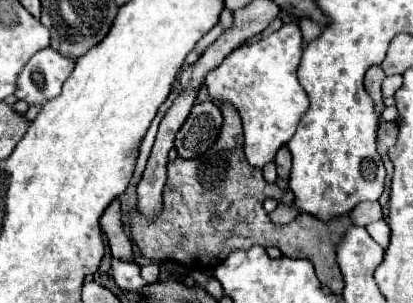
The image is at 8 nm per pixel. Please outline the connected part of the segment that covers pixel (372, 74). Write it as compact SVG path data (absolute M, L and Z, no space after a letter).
M380 66L376 68L370 68L366 72L366 78L364 78L364 86L366 86L366 92L370 94L370 98L374 100L374 106L376 106L376 114L380 116L382 110L384 110L384 104L382 104L382 94L380 94L380 84L384 80L384 70Z

